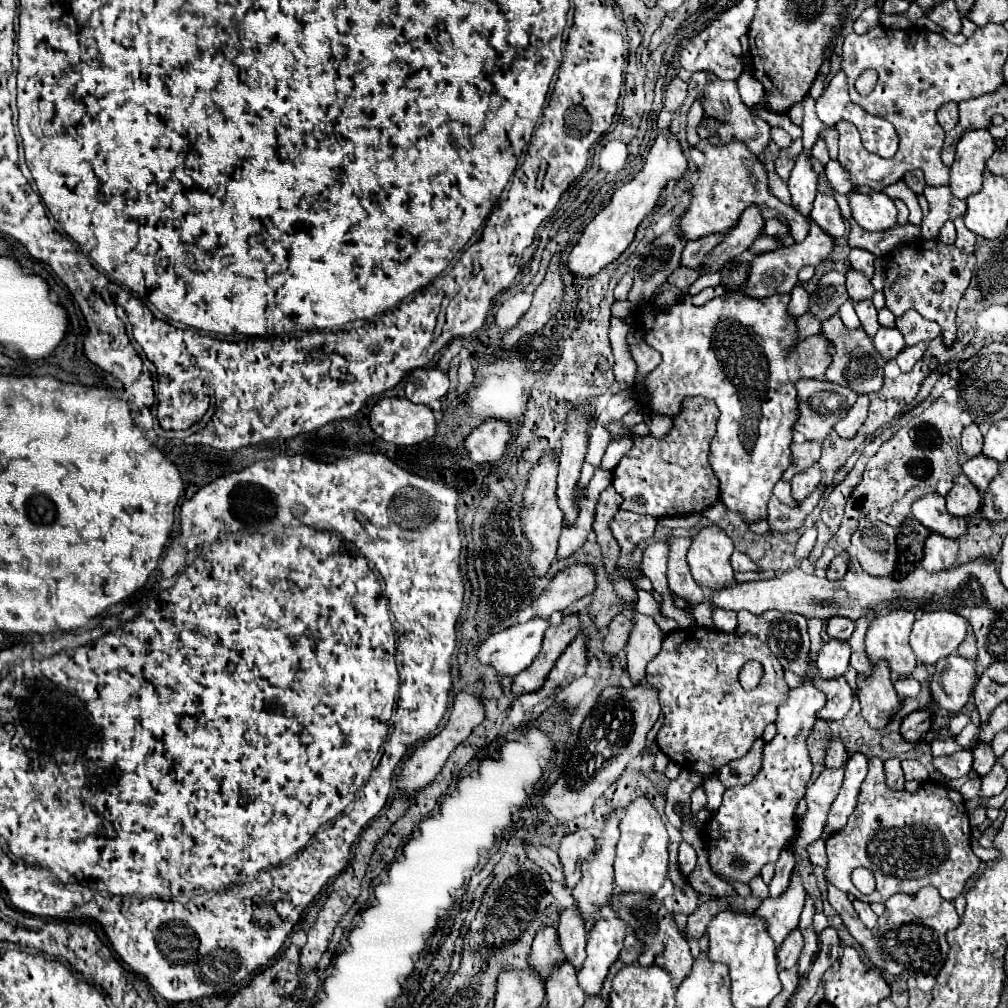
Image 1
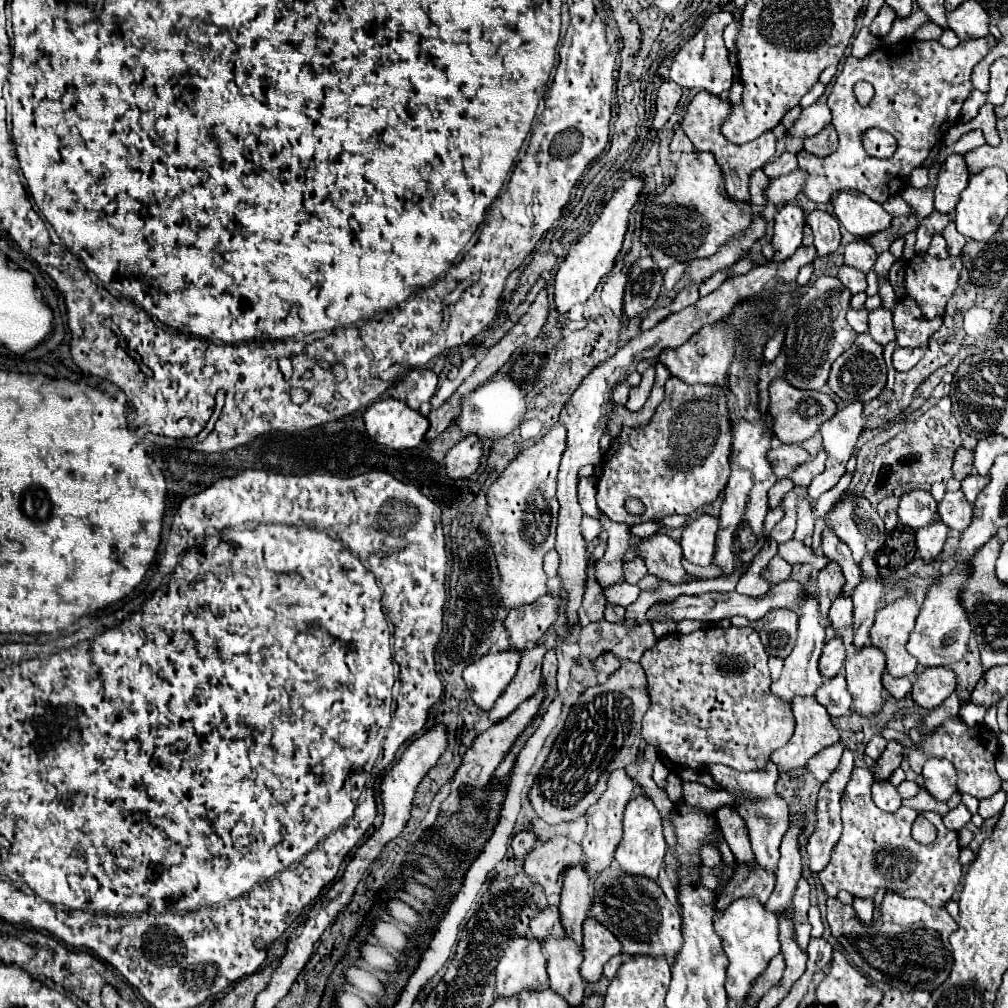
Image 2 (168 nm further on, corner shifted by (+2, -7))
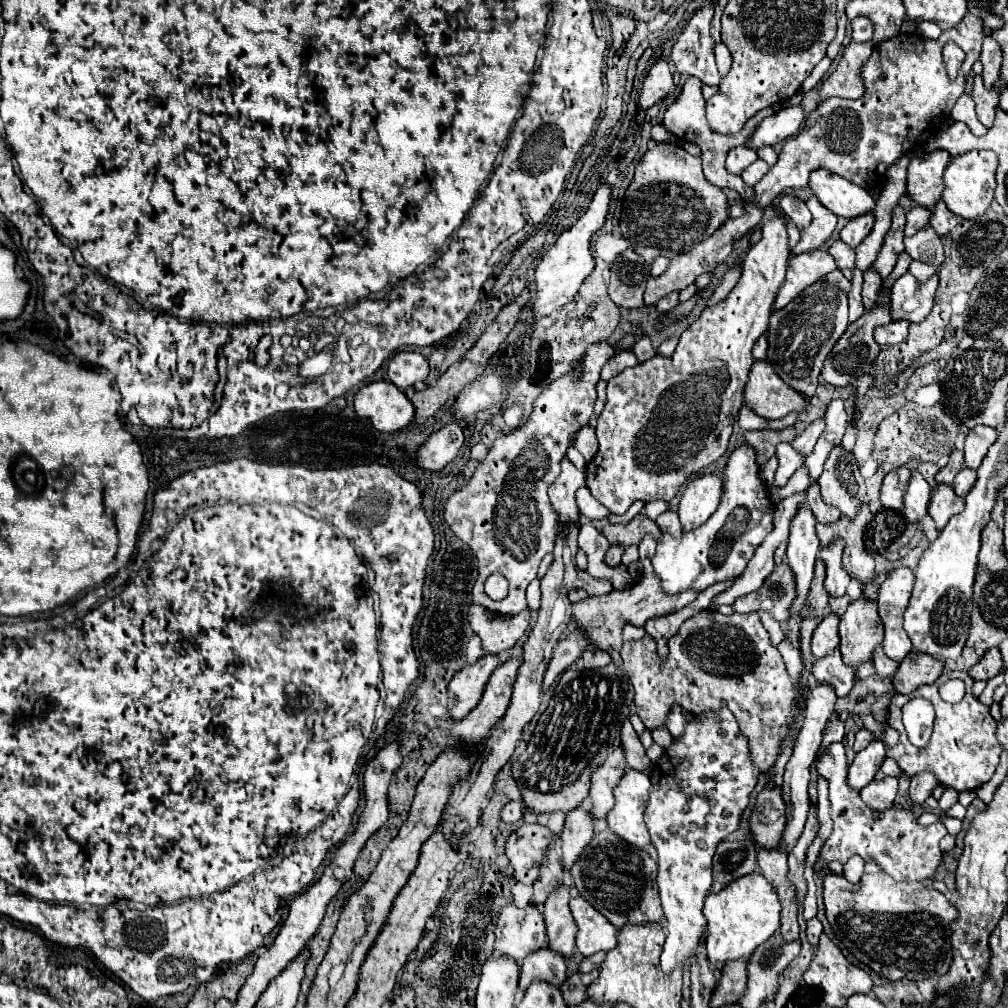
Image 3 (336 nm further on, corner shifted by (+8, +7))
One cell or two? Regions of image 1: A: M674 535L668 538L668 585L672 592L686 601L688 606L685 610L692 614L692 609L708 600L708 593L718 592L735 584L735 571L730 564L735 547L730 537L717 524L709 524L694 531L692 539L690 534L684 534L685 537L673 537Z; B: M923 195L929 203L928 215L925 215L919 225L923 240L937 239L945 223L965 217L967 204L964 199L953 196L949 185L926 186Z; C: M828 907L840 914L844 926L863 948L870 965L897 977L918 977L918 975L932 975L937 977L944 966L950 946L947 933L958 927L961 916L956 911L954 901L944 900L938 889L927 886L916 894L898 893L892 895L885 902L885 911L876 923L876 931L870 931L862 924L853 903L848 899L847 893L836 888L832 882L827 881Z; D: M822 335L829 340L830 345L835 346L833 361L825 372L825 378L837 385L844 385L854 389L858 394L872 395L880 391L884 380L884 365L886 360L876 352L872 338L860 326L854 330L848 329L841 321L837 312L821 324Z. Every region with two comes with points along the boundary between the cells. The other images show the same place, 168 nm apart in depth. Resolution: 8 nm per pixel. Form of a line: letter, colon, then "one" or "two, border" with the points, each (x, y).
A: two, border (692, 539), (686, 553), (687, 567), (693, 580), (707, 593)
B: one
C: one
D: one

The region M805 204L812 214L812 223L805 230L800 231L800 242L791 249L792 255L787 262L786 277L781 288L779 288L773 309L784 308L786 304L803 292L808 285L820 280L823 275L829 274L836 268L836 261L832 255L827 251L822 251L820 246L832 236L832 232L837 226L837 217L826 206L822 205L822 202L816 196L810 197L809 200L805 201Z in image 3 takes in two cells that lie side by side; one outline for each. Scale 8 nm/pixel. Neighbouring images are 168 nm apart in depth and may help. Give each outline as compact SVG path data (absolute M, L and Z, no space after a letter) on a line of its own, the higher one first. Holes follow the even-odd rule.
M816 196L805 201L812 214L812 223L800 231L800 242L791 249L793 255L820 249L836 228L837 217Z
M811 250L791 255L787 262L785 280L779 288L773 309L784 308L808 285L820 280L836 268L836 261L827 251Z

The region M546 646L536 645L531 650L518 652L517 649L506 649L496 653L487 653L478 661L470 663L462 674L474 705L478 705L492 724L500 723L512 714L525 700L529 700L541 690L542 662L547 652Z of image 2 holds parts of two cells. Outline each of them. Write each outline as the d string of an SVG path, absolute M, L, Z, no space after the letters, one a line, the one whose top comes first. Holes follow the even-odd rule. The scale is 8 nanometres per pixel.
M538 644L531 650L521 651L518 671L512 682L504 688L501 697L497 698L493 708L487 712L492 724L505 720L522 702L541 690L542 662L546 649L546 646Z
M506 649L487 653L466 666L462 677L474 705L478 705L484 713L490 711L504 688L512 682L520 660L521 652L517 649Z

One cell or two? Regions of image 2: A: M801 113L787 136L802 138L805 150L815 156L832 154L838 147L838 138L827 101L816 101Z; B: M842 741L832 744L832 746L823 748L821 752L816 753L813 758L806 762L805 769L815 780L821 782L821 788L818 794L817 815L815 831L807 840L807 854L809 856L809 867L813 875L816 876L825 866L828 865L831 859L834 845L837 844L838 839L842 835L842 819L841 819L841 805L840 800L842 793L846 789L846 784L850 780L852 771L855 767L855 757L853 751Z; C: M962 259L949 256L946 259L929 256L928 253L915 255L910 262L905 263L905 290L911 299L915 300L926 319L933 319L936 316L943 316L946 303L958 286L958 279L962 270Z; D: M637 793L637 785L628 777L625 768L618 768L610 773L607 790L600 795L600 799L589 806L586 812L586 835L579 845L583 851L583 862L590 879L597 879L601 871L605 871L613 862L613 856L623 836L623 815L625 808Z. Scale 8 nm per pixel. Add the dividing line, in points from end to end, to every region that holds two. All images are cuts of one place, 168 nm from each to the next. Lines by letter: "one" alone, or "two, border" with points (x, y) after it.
A: two, border (831, 122), (817, 133), (803, 139)
B: two, border (845, 747), (839, 762), (829, 776), (821, 783)
C: one
D: one

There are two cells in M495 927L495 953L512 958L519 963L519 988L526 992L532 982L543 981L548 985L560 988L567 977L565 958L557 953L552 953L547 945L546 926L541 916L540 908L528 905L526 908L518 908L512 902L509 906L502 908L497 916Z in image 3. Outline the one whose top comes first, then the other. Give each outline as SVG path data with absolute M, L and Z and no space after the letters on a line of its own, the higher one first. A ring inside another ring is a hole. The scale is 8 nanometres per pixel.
M512 902L502 908L495 927L495 953L521 964L529 954L547 945L546 926L540 908L518 908Z
M548 945L529 954L519 965L519 988L526 992L532 982L543 981L560 988L567 977L565 958L552 953Z

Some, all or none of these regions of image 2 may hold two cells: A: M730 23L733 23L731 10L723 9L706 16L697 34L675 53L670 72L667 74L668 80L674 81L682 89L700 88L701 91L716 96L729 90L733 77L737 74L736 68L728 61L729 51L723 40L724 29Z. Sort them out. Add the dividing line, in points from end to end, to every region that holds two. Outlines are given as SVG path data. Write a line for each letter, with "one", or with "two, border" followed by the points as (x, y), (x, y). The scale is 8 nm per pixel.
A: one

